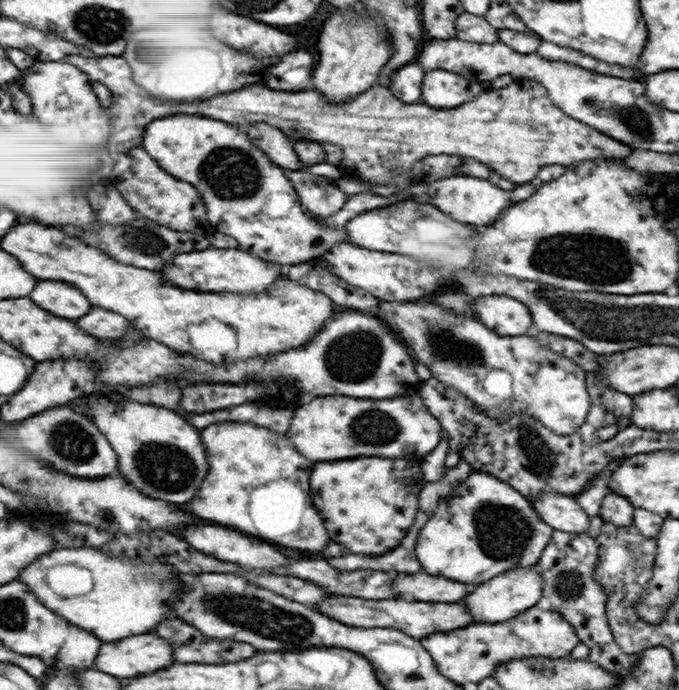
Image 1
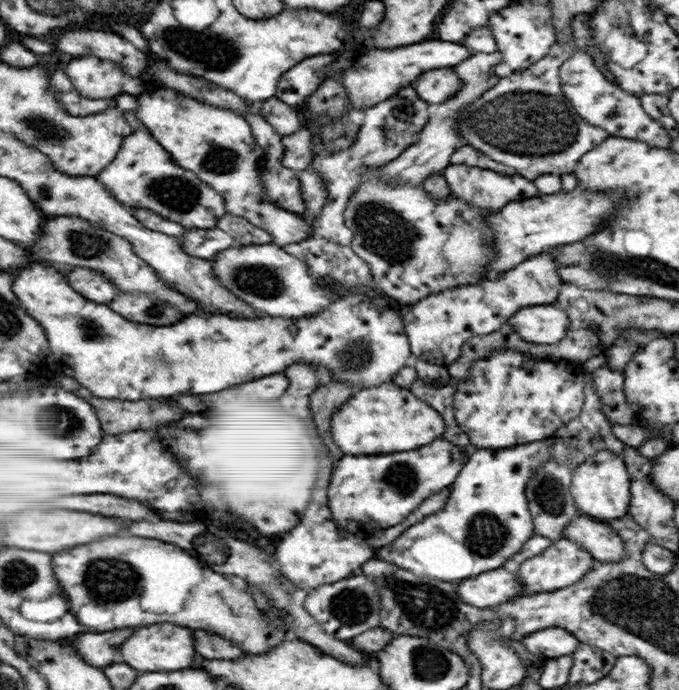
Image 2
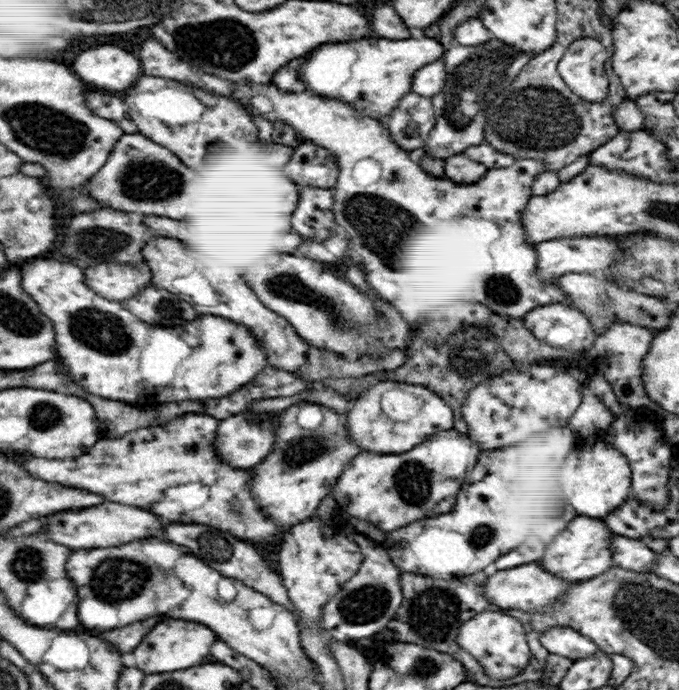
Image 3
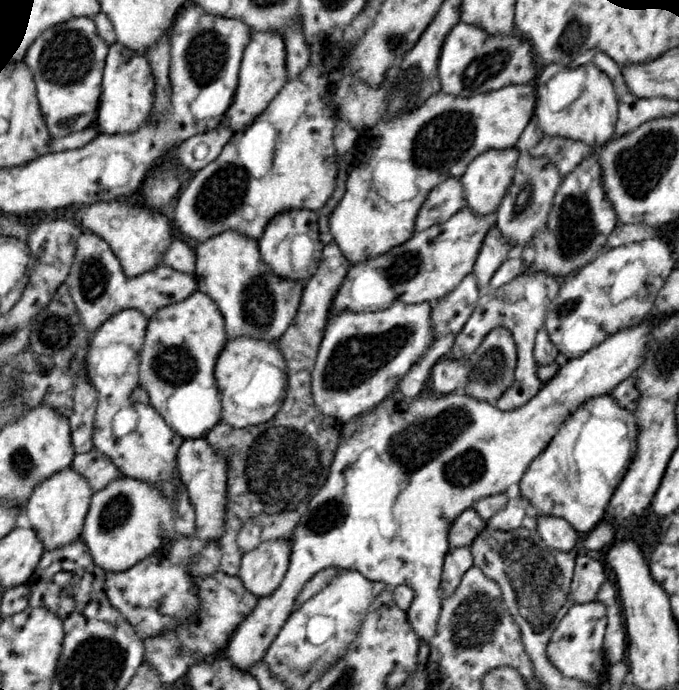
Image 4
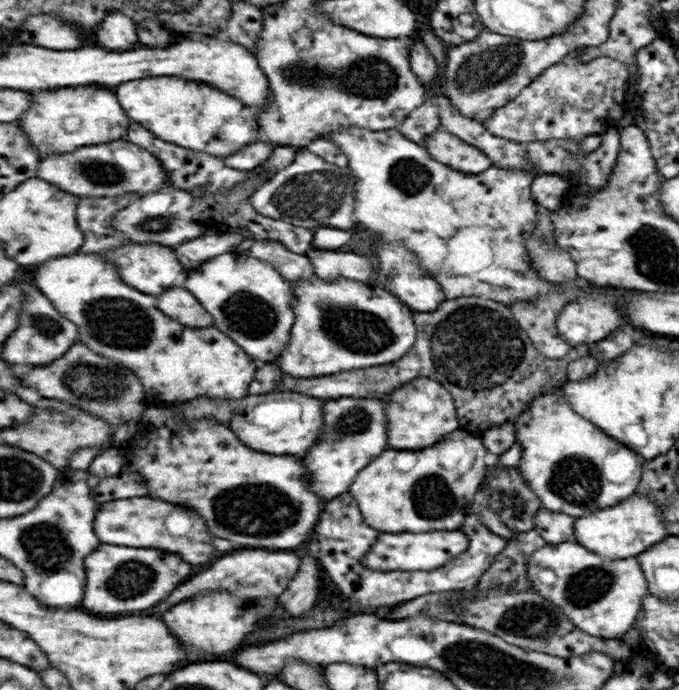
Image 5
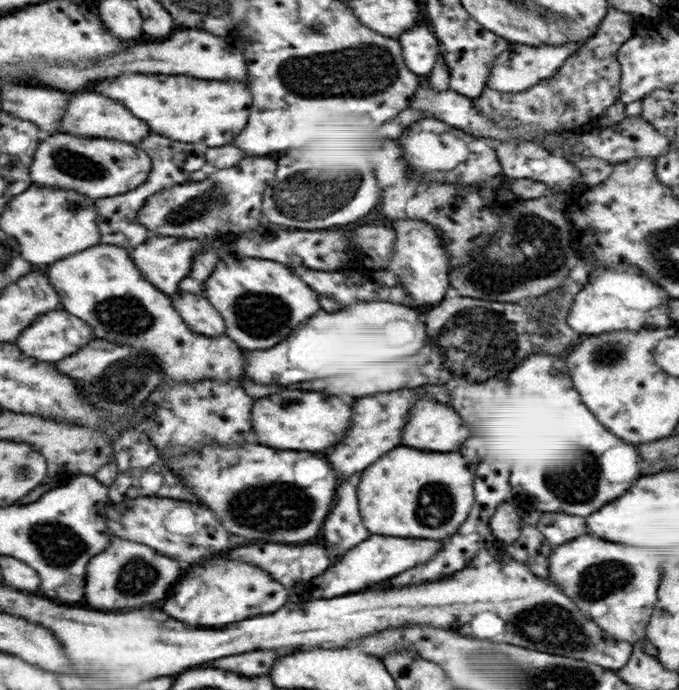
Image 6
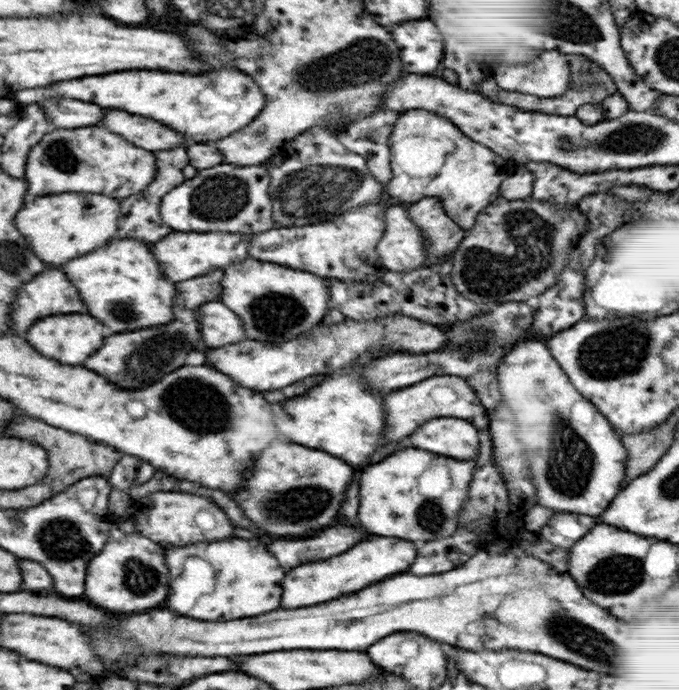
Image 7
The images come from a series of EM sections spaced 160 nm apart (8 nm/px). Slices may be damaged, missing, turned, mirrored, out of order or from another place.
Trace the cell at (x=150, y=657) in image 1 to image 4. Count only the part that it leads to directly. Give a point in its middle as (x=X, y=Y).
(x=126, y=87)

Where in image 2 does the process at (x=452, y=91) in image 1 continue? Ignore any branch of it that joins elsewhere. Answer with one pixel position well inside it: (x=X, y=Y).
(x=439, y=86)

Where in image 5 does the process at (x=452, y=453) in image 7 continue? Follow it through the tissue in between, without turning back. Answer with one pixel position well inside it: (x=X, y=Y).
(x=423, y=412)

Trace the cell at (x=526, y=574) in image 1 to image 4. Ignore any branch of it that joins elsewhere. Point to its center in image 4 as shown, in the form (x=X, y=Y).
(x=57, y=507)

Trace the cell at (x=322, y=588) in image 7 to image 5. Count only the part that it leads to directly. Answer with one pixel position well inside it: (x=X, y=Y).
(x=407, y=552)

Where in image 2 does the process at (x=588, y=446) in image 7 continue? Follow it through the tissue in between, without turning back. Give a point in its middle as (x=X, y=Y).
(x=601, y=486)

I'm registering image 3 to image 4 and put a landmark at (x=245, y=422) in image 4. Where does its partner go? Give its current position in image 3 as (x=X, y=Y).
(x=447, y=402)

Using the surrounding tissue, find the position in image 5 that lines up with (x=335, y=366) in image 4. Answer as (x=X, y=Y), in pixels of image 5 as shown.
(x=360, y=341)

